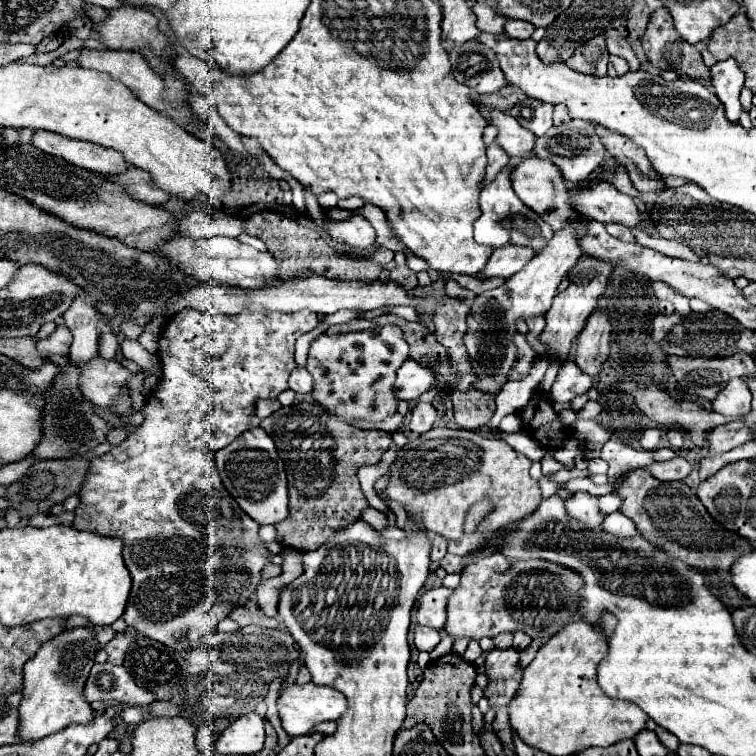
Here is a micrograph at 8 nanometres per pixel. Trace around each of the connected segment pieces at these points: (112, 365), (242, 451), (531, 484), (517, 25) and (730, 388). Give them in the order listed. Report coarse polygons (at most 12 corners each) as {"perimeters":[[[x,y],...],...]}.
{"perimeters":[[[101,356],[79,364],[79,390],[111,408],[129,370]],[[251,428],[215,454],[227,492],[259,524],[287,518],[275,442]],[[437,428],[391,466],[385,496],[427,532],[463,536],[471,504],[495,532],[541,504],[531,460]],[[507,20],[509,38],[531,38],[535,26],[525,20]],[[741,378],[711,402],[727,418],[749,414],[751,392]]]}

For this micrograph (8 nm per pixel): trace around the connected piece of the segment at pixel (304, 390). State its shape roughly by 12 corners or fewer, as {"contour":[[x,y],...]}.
{"contour":[[295,368],[289,388],[307,396],[313,392],[313,378],[307,368]]}

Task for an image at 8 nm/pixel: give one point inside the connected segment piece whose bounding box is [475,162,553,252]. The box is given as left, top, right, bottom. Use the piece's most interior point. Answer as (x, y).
(504, 218)

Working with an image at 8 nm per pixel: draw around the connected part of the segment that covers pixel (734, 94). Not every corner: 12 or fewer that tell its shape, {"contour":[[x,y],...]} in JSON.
{"contour":[[733,58],[717,62],[711,86],[727,120],[739,124],[745,74]]}

